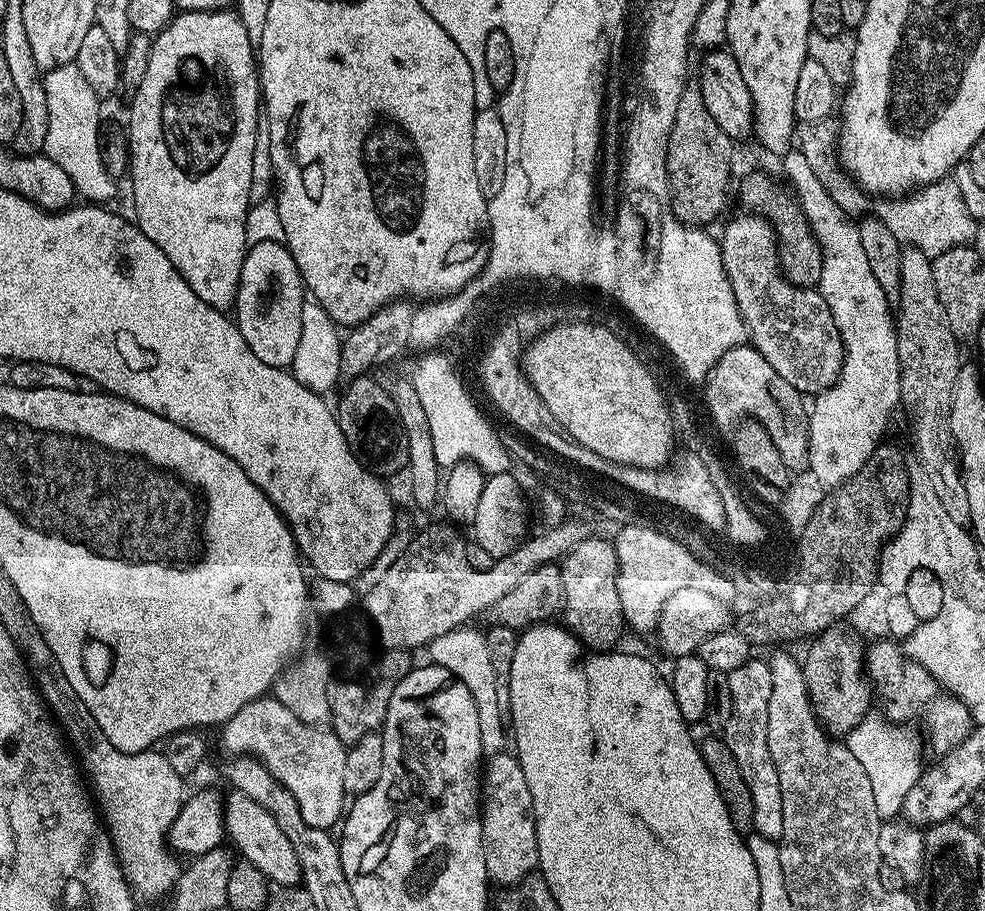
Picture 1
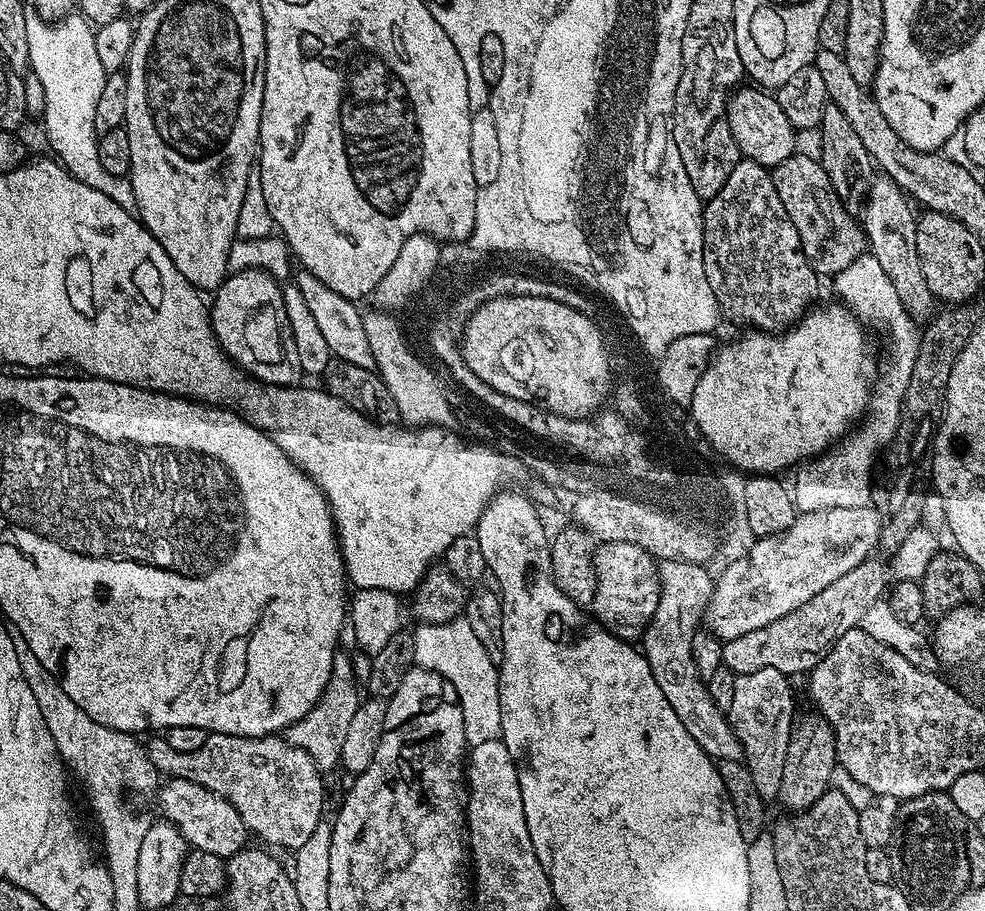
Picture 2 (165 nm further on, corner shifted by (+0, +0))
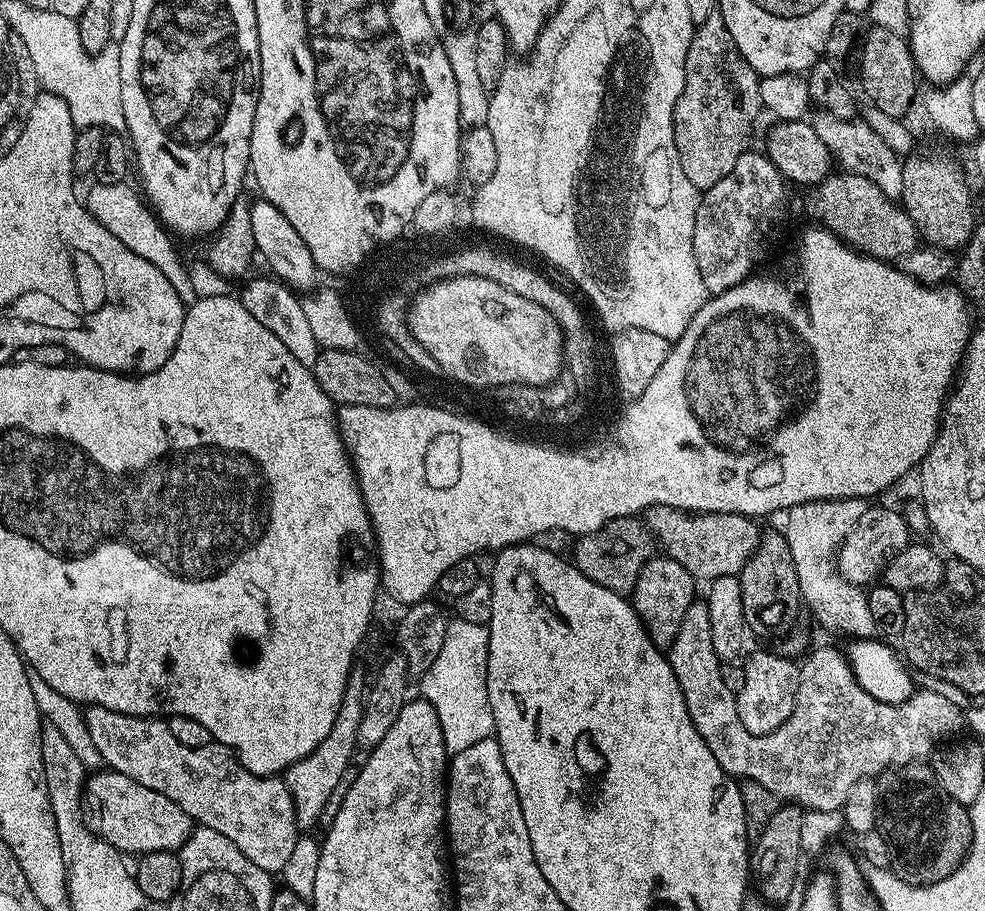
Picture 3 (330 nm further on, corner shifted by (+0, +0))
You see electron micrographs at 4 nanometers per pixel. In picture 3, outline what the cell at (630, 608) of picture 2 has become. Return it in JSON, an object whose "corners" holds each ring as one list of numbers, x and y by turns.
{"corners":[[666,554,653,555,652,559,642,566,637,582,632,587,630,599,656,648,666,650,672,645,678,626,682,626,686,610,697,597,696,587,697,581,686,570,686,566,678,566,678,562,674,562]]}

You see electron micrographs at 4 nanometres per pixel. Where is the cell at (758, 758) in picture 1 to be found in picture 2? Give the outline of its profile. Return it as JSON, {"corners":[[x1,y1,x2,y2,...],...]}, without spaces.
{"corners":[[773,668,754,670,754,674,737,676,734,682,734,702,726,710,728,725,740,743,743,759,758,786,758,794,766,802,780,795,782,770,788,743,792,737,796,700,792,697,792,684,787,675]]}

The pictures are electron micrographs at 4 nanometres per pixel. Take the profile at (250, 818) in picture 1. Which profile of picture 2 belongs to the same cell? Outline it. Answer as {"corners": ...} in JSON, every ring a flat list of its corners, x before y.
{"corners":[[175,778,167,782,169,784,161,783,158,788,160,812,164,815,161,817,180,831,189,846,206,854,227,858,249,843,248,827,242,822,238,810,234,810,228,800,206,790,206,786,198,786,198,782]]}

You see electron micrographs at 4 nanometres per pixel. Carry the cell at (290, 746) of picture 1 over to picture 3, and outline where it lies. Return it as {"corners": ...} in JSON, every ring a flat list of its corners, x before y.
{"corners":[[89,707,84,712,86,730,101,761,111,771,126,774,142,786,170,798,197,825,218,830,262,870,283,873,298,838,296,811,290,790,279,775,255,776,241,766,222,744,187,748,170,734,168,721,150,716,131,716,105,708]]}

